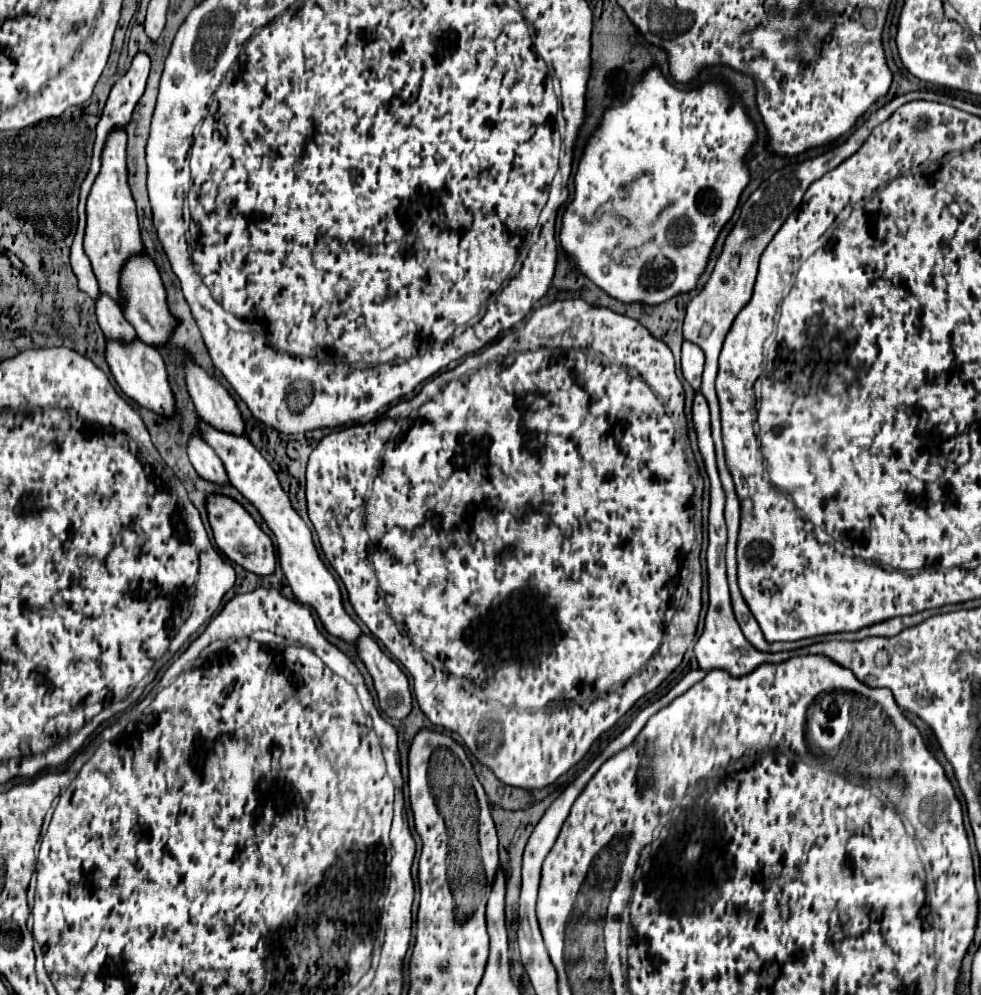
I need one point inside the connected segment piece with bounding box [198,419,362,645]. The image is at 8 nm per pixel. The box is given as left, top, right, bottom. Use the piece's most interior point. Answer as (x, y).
(249, 472)

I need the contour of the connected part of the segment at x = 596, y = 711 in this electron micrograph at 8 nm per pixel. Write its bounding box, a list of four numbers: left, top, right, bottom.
[305,299,704,789]

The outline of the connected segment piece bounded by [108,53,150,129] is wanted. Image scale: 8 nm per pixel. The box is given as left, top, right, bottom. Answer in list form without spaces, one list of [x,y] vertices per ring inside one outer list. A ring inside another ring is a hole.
[[[138,53],[134,57],[130,69],[126,71],[126,75],[120,77],[118,83],[112,87],[110,93],[116,93],[118,99],[110,101],[108,107],[118,109],[118,113],[112,113],[112,117],[118,117],[116,119],[118,129],[126,129],[126,125],[130,123],[132,111],[144,93],[148,71],[150,71],[150,57],[144,53]]]

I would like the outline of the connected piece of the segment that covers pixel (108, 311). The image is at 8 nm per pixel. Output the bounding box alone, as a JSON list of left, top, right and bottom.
[96,293,136,343]

